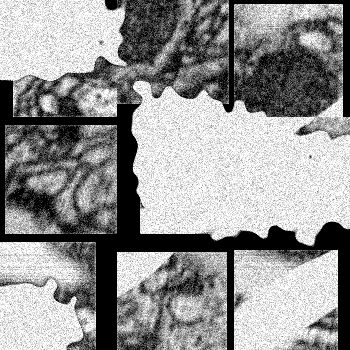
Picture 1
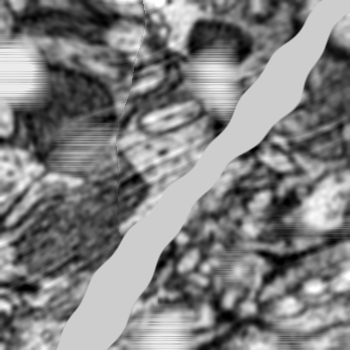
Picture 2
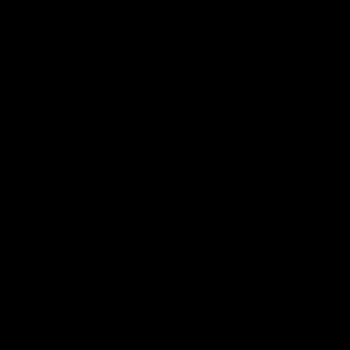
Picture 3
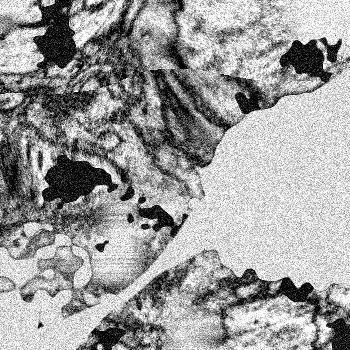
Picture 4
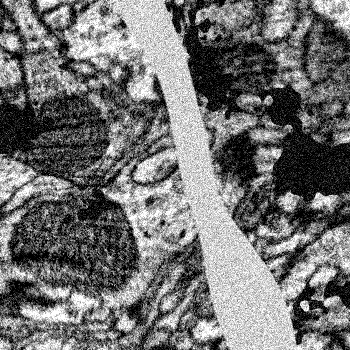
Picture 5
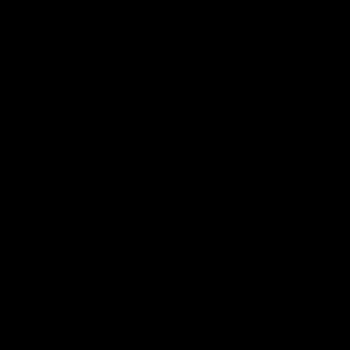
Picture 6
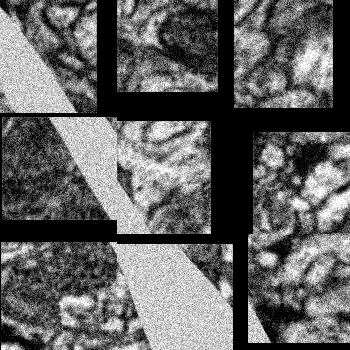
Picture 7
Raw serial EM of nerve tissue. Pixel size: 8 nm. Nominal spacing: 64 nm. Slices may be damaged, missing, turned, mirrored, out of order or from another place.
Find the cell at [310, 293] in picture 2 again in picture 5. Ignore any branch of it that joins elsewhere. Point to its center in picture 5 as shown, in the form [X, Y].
[325, 275]

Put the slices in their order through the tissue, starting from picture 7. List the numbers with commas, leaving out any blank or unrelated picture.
7, 5, 2, 1, 4

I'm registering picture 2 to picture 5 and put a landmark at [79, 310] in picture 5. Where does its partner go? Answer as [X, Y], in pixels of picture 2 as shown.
[76, 287]

